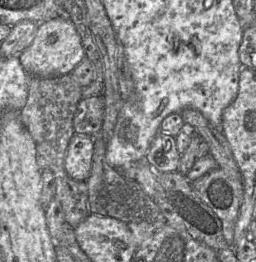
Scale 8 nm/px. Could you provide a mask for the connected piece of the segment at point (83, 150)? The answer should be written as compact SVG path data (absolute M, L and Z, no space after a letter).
M75 133L68 145L64 165L68 175L76 181L86 181L90 175L94 153L94 139Z

